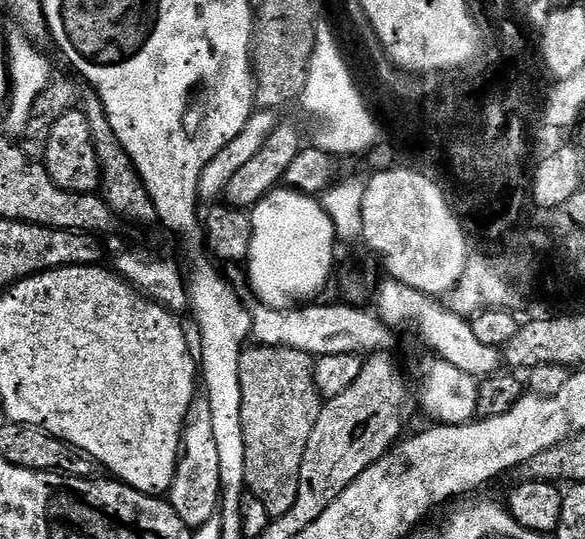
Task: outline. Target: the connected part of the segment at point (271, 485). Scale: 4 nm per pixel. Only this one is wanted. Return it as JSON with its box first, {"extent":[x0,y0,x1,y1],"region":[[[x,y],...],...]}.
{"extent":[240,347,324,518],"region":[[[247,347],[240,358],[246,487],[253,499],[264,502],[264,510],[268,510],[268,514],[273,518],[288,514],[288,510],[292,510],[292,502],[296,502],[300,462],[304,458],[308,438],[312,438],[316,418],[320,418],[324,397],[318,393],[318,387],[314,381],[315,357],[295,348],[253,347]]]}

